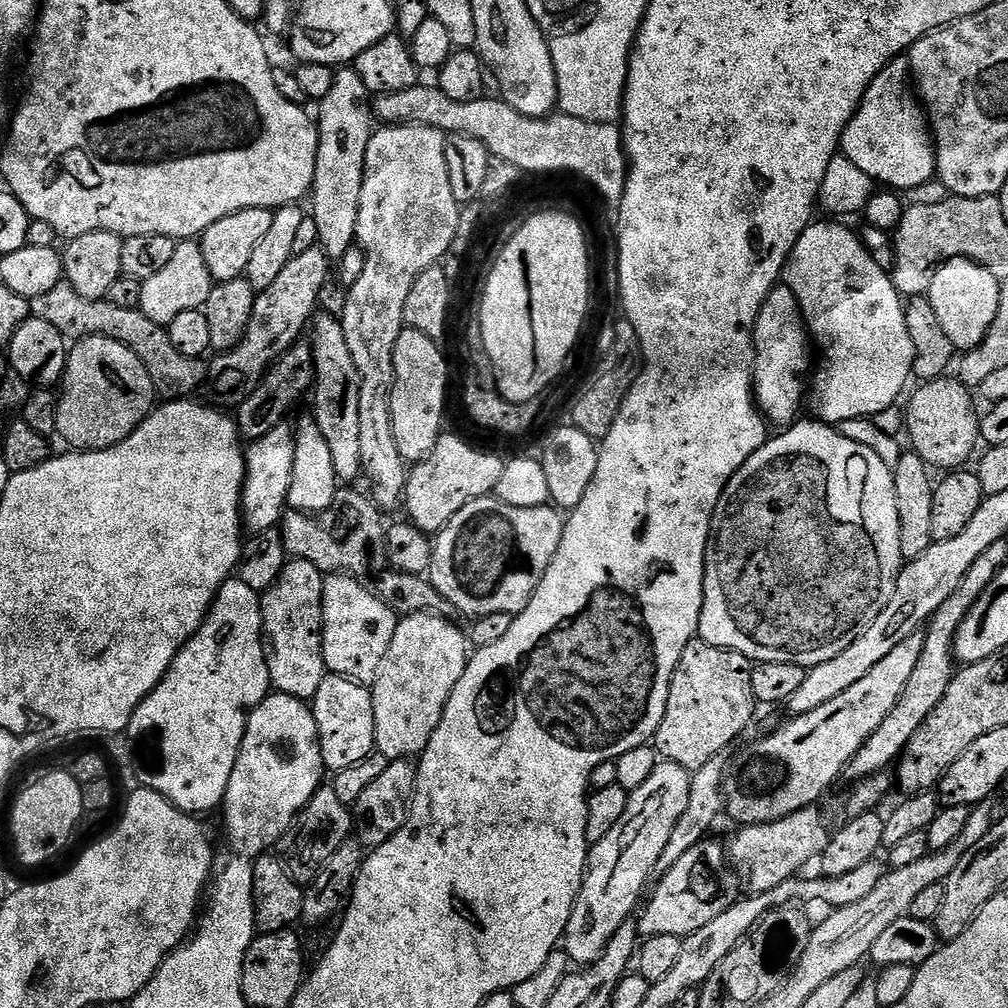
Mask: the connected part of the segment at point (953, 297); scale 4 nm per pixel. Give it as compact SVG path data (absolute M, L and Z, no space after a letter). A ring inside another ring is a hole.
M947 260L936 269L926 299L934 306L934 314L938 314L938 322L942 322L946 338L950 338L957 353L963 354L978 347L986 338L990 326L994 326L1001 283L989 268L972 260Z

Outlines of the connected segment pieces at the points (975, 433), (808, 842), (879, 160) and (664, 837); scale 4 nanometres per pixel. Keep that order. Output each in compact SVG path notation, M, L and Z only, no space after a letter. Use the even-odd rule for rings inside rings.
M941 378L939 380L929 380L921 383L920 389L912 396L912 401L906 405L906 436L912 439L910 444L911 451L917 452L920 457L926 461L929 469L944 468L943 470L960 470L965 467L964 464L972 456L972 451L976 448L976 443L981 443L980 434L981 413L976 413L977 401L973 393L961 384L959 379Z
M819 807L803 808L794 814L790 814L786 818L782 818L778 822L770 822L769 824L750 824L739 829L737 836L732 836L728 840L728 848L726 844L726 856L732 859L732 864L741 872L742 875L748 876L748 880L752 883L751 891L769 892L774 890L774 886L778 886L782 882L793 879L808 863L815 861L824 853L826 846L830 842L834 831L834 824L831 824L826 817L820 813Z
M907 55L896 56L878 73L874 82L870 82L858 110L844 131L842 152L863 174L868 174L877 185L888 190L907 190L922 186L936 176L936 145L928 117L914 91L912 62Z
M667 762L657 763L654 774L650 774L650 778L646 778L646 782L642 782L642 786L638 786L638 790L629 795L626 814L622 814L618 826L614 826L614 830L610 830L602 842L591 845L584 881L580 883L580 893L572 907L570 922L562 941L562 948L568 951L569 958L576 963L573 965L593 964L603 954L610 938L623 924L629 923L631 916L628 915L637 911L636 902L640 898L640 891L647 884L648 878L656 872L656 863L658 858L662 858L662 850L666 850L666 842L670 842L670 834L674 834L674 826L678 826L682 814L686 814L691 793L692 776L685 768Z

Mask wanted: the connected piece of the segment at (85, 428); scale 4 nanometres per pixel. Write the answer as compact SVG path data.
M85 336L71 345L63 388L56 405L56 431L69 449L81 452L101 452L123 442L153 412L158 400L146 366L122 342L105 336Z

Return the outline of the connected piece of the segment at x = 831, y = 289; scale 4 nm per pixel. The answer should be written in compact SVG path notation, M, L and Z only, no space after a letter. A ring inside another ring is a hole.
M830 223L834 224L809 224L788 255L782 276L798 302L804 323L818 349L818 367L810 380L811 415L822 424L839 426L842 422L873 418L880 411L895 405L908 379L913 379L912 363L916 351L906 326L906 304L891 275L884 272L874 258L870 258L863 239L844 225L847 223Z

